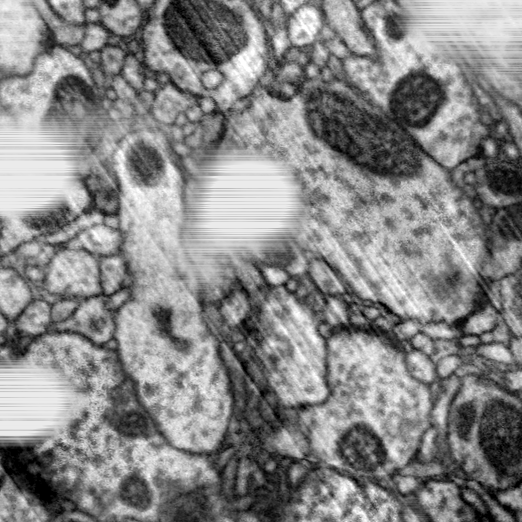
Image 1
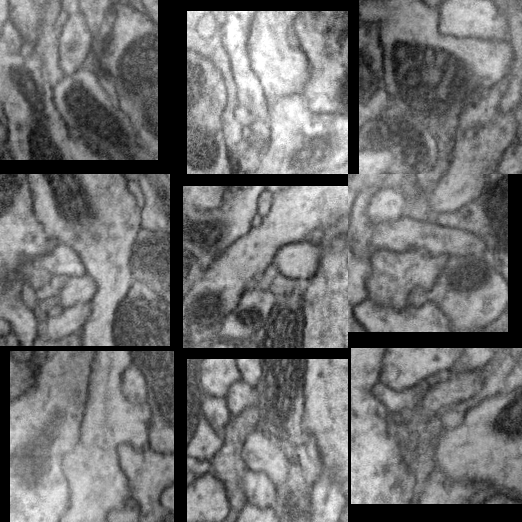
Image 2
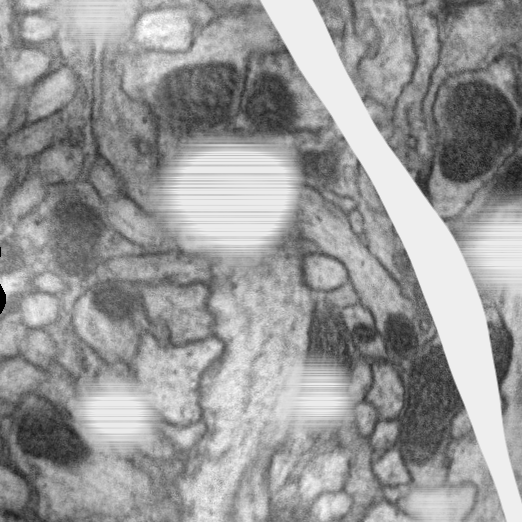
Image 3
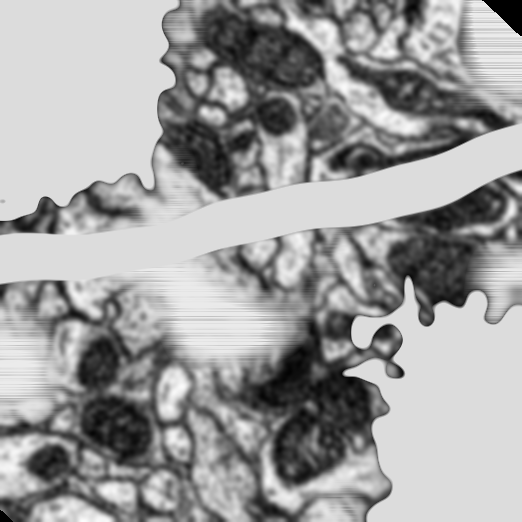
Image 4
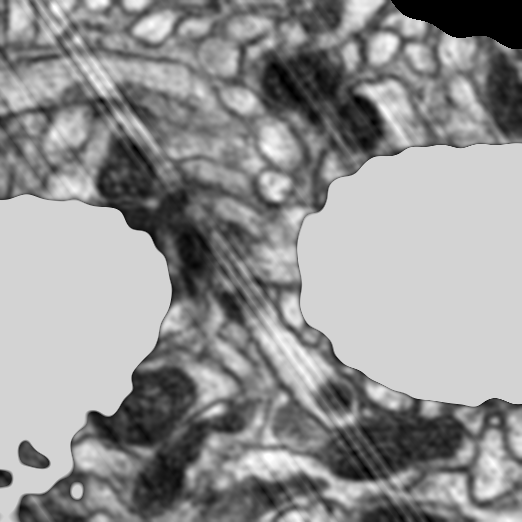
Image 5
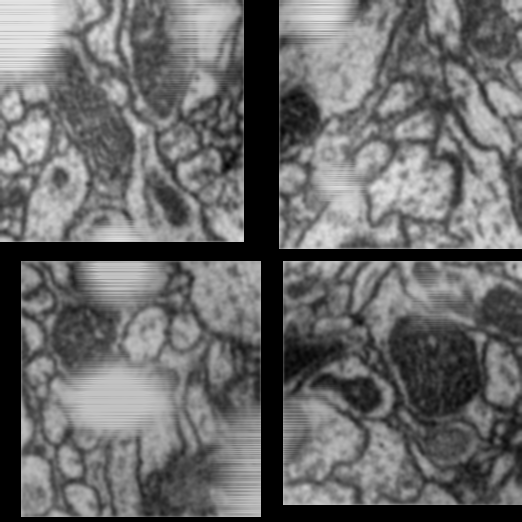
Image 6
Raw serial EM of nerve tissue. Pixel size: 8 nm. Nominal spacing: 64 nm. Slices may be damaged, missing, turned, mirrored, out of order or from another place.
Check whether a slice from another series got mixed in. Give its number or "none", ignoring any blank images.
1

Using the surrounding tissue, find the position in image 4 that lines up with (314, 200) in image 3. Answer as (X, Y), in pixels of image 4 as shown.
(303, 301)

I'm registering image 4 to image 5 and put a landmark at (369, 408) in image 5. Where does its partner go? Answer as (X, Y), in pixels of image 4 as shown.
(255, 89)

